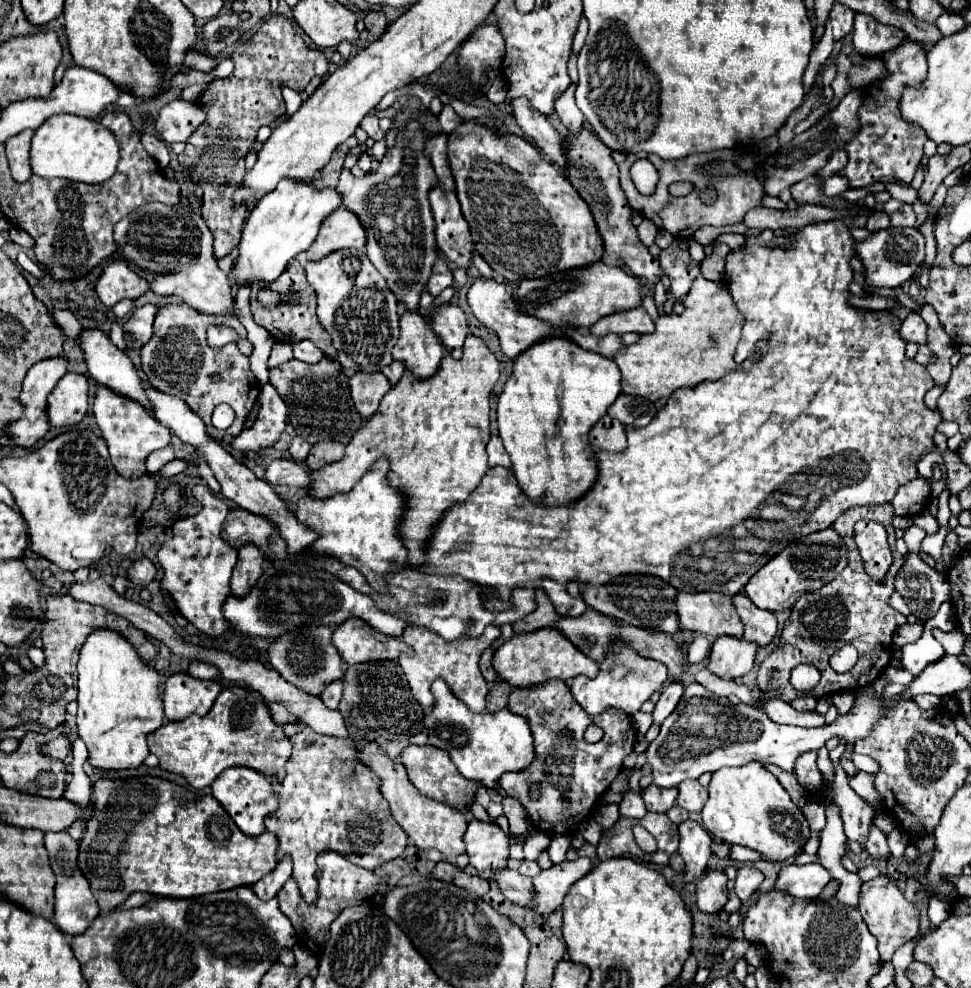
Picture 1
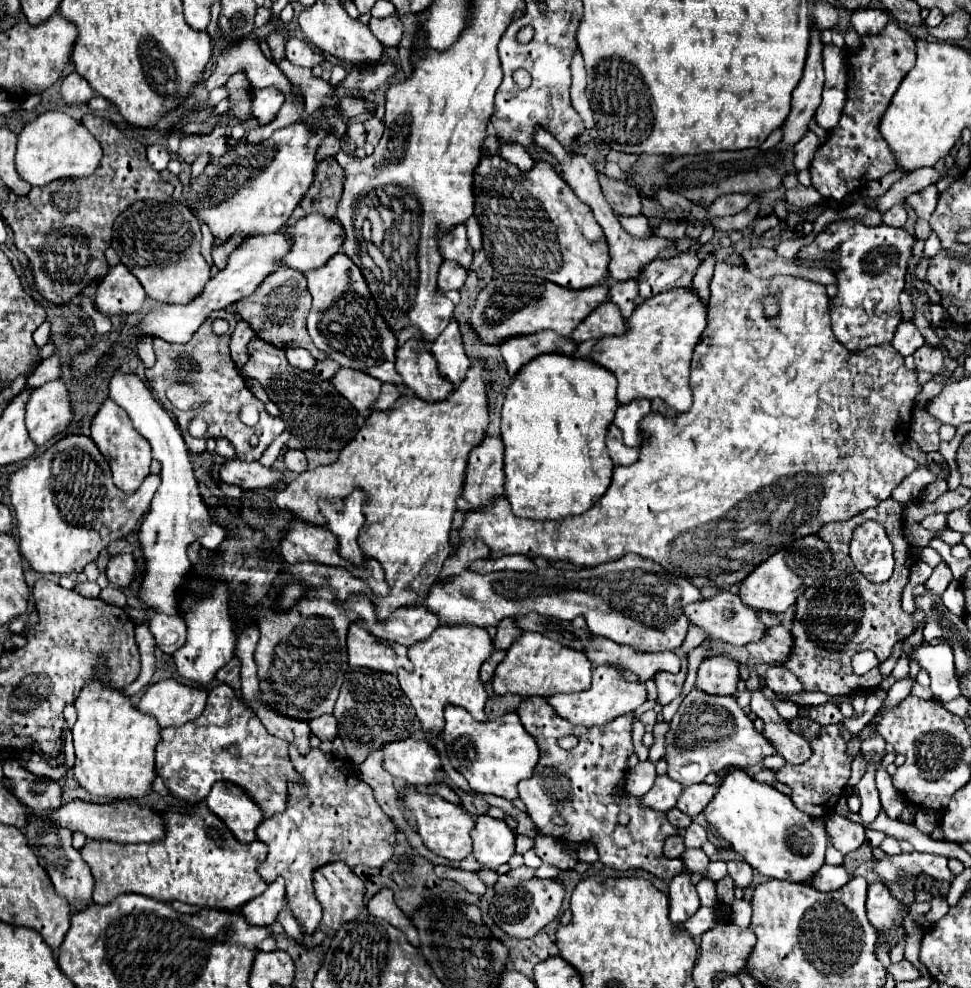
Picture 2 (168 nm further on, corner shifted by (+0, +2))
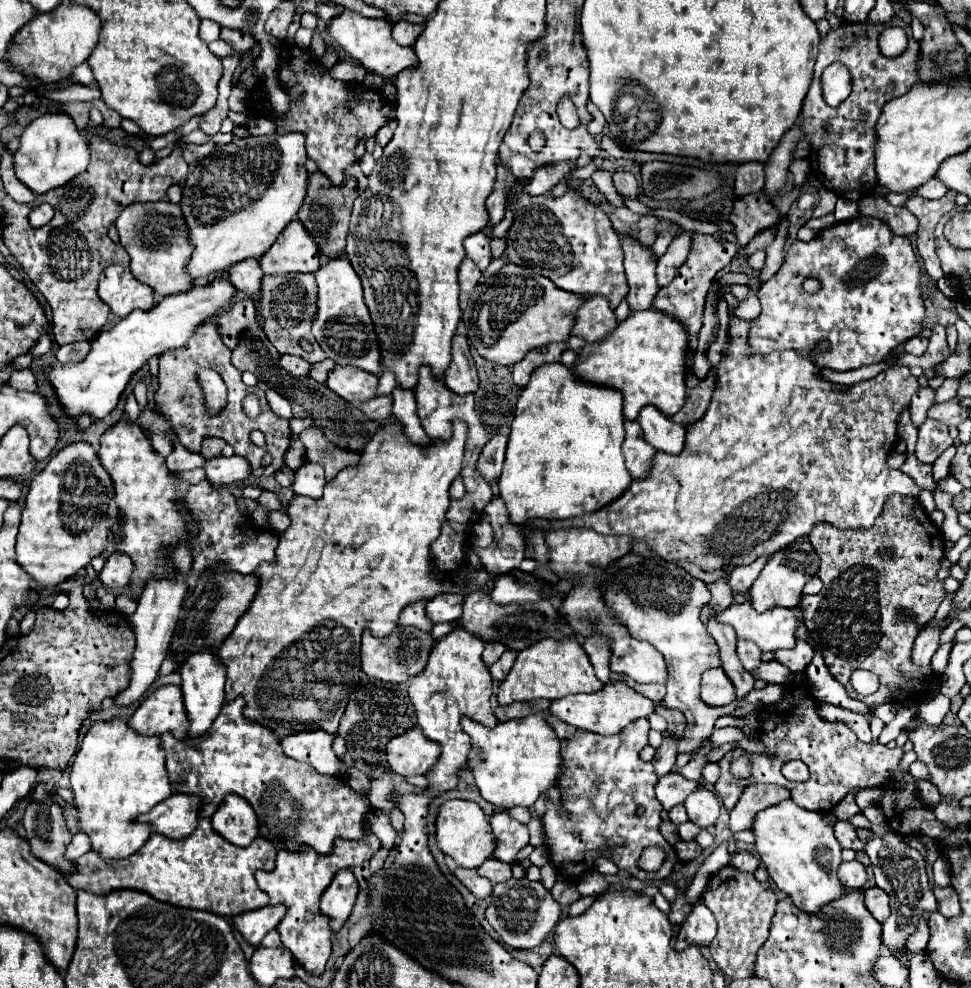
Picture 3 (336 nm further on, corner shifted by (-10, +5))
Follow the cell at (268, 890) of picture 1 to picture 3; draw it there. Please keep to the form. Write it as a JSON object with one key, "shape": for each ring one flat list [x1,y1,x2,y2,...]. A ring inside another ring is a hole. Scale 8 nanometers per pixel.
{"shape":[[276,904,276,906,264,906,260,910,254,912,246,912,246,914,238,914,234,916,234,926,242,932,242,936,252,944,258,946,262,942,262,938,276,928,276,924,284,918,286,914,286,906,284,904]]}

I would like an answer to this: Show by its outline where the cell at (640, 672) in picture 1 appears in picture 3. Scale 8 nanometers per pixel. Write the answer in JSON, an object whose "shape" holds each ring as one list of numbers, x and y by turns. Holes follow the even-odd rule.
{"shape":[[614,680,604,684,602,690,594,694,576,694,576,696,564,696,560,700,552,700,550,704,550,714,560,718,562,722,568,722,576,728,590,730,596,734,612,736,614,732,620,732,624,726,628,726,636,718,648,718,654,712,654,702,636,690,632,690,628,684]]}

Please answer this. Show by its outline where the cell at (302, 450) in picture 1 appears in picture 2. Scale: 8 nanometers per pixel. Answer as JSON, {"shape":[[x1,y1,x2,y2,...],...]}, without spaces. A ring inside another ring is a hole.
{"shape":[[296,449,286,451,286,455,284,455,284,463,286,463,286,469,288,469,288,471,294,471,294,473,302,473,302,471,308,469,304,451,296,451]]}

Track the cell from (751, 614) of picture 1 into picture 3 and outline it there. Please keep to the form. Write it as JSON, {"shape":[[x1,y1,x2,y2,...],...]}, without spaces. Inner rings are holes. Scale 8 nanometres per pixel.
{"shape":[[796,640,796,646,790,650,776,650,774,652,774,660,788,666,792,672,804,670,808,666,808,662,812,660,812,656,814,656,814,648,804,640]]}

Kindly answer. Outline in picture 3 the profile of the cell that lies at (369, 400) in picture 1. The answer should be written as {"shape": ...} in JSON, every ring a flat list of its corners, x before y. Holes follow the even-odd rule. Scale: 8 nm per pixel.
{"shape":[[336,366,328,374,326,386,352,404,364,404,376,396,378,376,352,366]]}

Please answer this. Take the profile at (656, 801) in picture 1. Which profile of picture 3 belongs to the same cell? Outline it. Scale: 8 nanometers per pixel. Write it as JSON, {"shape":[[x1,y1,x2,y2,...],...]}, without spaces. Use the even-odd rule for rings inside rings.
{"shape":[[670,772,668,776,658,780,656,798,660,800,664,810,670,810,676,804,682,804,696,790,696,786,698,784,692,784,690,780,684,780,684,776,680,776,678,772]]}

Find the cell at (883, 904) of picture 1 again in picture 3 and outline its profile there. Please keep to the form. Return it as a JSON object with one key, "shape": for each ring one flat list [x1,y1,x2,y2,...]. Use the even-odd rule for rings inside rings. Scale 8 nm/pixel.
{"shape":[[878,886,866,890,866,908,876,920,886,920,890,912,890,896]]}

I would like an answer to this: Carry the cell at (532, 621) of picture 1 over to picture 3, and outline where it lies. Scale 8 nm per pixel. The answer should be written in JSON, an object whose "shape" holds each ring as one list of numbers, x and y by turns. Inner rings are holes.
{"shape":[[490,640,490,642,486,644,486,650,484,650,484,662,490,666,490,664,496,662,506,650,508,650,506,644,502,644,502,642,498,642,498,640]]}

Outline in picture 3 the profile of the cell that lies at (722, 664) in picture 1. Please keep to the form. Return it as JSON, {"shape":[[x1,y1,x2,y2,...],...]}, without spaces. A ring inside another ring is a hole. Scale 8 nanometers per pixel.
{"shape":[[710,668,702,676,702,692,700,698,710,706,726,706,734,702,736,688,732,680,726,676,724,668]]}

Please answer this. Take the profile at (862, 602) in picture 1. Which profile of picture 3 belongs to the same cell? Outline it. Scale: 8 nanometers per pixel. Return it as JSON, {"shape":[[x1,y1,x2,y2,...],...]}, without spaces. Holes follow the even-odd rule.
{"shape":[[892,496,888,504,884,506,882,514,876,518,872,528,854,528,854,530,840,530,832,524,818,524,812,528,808,534,808,542,816,548,820,554,820,580,824,584,820,594,814,596,804,596,800,600,800,608,806,612,804,614,804,624,808,632,812,634,814,642,822,648,824,662,830,670,830,674,846,688,848,696,854,700,862,700,864,704,882,704,886,698,898,690,902,684,900,674,904,674,910,680,910,688,928,692,930,682,934,678,932,668,916,668,910,660,912,644,916,640,916,634,920,628,932,620,936,614,940,602,944,600,944,588,942,582,936,580,936,572,940,570,940,560,944,556,944,536,940,536,938,528,930,522,928,514,924,508,920,508,920,502,912,496],[880,548,892,548,894,560,884,564,880,560,878,552],[926,576,930,582,920,584,918,580],[862,668,870,670,880,678,880,688,876,694,870,696,860,696,852,684,850,684,850,674,852,670]]}

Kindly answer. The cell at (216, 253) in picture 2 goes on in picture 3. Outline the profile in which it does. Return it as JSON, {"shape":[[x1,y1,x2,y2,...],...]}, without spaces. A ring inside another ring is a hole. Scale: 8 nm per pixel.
{"shape":[[246,258,240,260,236,264,232,264,228,268,228,278,230,282,244,294,248,294,250,298,260,296,260,280,264,276,262,268,260,268,260,260,258,258]]}

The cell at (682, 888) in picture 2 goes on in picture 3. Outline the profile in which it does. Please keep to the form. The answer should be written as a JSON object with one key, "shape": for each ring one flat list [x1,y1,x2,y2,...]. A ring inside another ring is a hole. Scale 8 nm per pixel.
{"shape":[[698,900,690,914,686,916,680,932,678,932,678,942,676,942,676,950,684,950,688,944,698,944,698,946,706,946,714,940,716,936,716,920,712,916,712,912,708,910,708,906]]}

